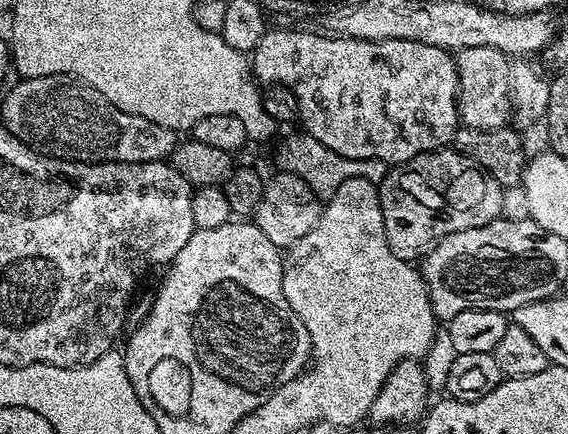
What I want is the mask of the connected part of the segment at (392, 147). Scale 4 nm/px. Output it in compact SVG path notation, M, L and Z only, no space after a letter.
M266 29L258 44L251 51L251 70L256 81L274 82L277 86L289 90L297 110L301 113L304 129L315 140L319 140L327 148L334 150L347 158L377 158L388 164L400 164L411 160L420 154L448 147L453 140L453 132L459 125L457 112L457 64L454 55L443 47L433 47L427 44L412 42L405 39L383 39L380 42L370 42L367 39L351 39L332 37L324 32L312 34L309 30L273 30Z

